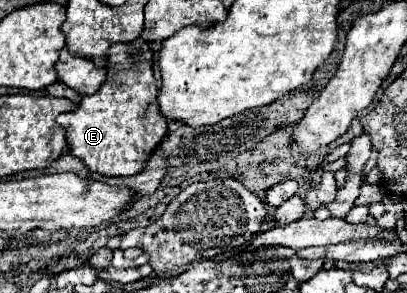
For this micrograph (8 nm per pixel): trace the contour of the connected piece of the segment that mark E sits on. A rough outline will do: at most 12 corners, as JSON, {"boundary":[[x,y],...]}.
{"boundary":[[113,44],[59,114],[89,172],[131,176],[167,134],[153,50]]}

